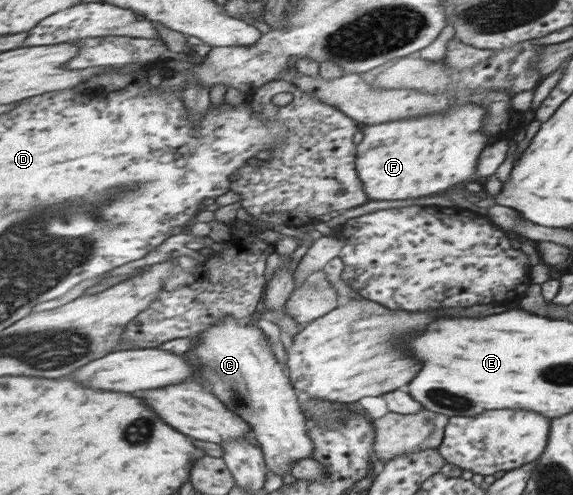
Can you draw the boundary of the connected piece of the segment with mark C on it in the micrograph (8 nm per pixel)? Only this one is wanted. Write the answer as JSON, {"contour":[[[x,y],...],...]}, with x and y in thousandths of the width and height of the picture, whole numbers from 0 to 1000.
{"contour":[[[393,636],[349,671],[342,699],[326,715],[333,735],[347,735],[351,760],[389,804],[396,826],[440,861],[459,907],[469,949],[482,962],[510,962],[510,937],[546,921],[548,893],[538,877],[539,851],[522,820],[504,749],[469,707],[459,669]]]}

